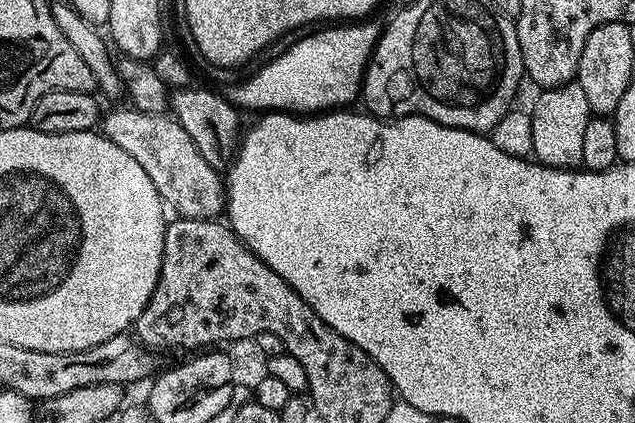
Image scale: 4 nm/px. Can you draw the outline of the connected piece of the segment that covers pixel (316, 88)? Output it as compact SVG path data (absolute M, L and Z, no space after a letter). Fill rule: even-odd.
M363 19L358 23L347 23L344 29L323 27L311 37L301 39L293 48L272 56L268 65L263 65L248 81L239 81L225 96L232 105L258 111L331 111L343 107L346 101L358 98L361 93L364 76L367 72L367 62L371 60L371 52L379 41L380 22Z

